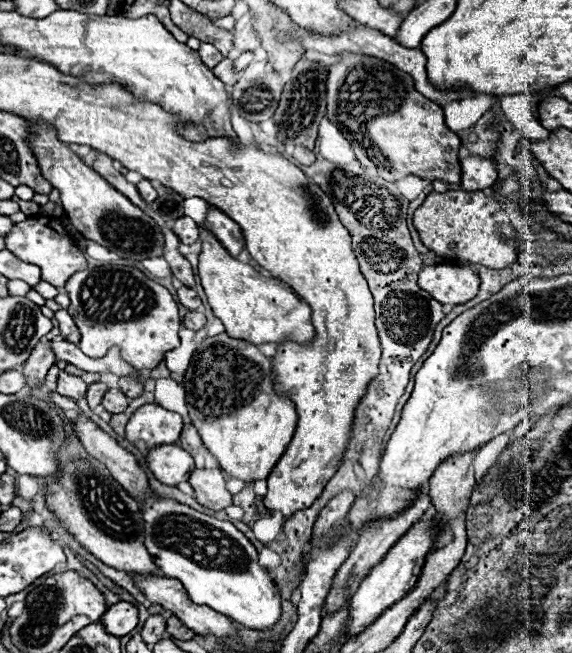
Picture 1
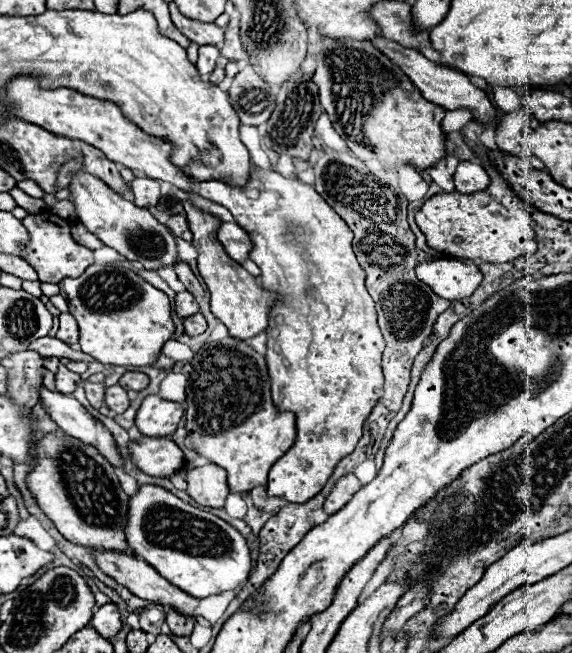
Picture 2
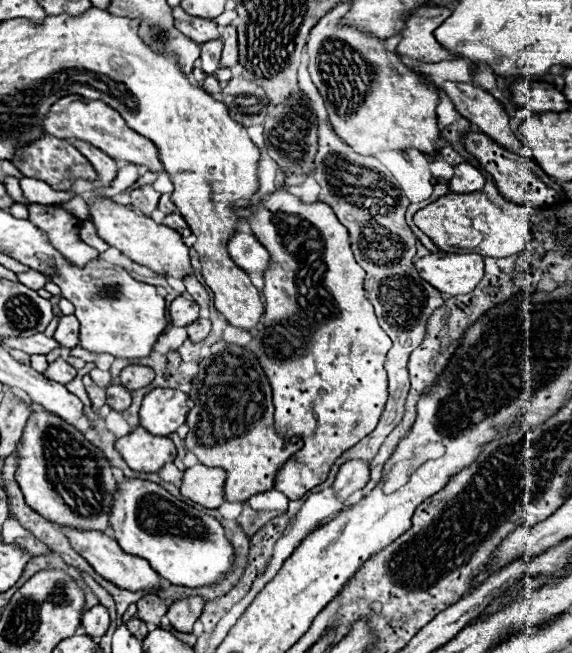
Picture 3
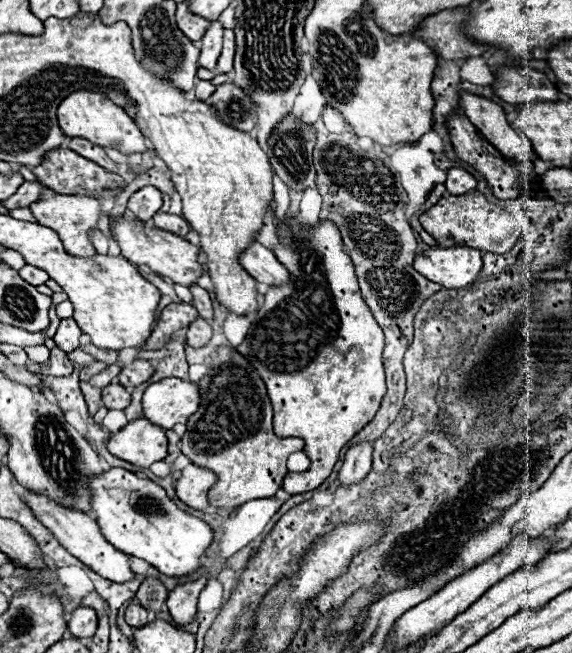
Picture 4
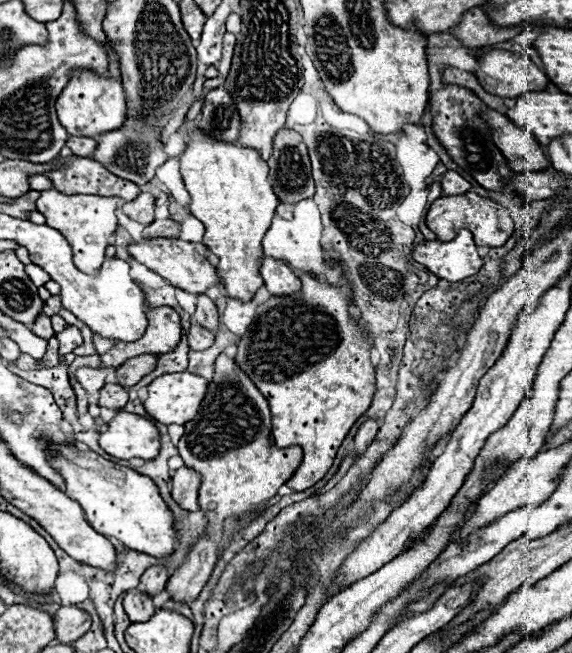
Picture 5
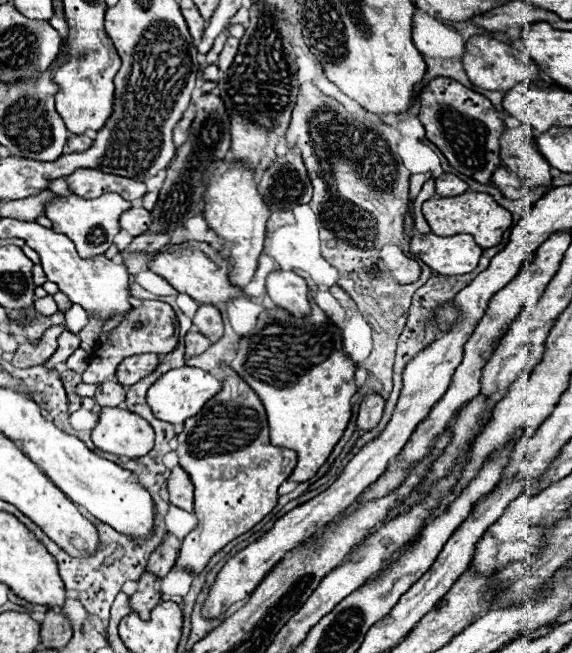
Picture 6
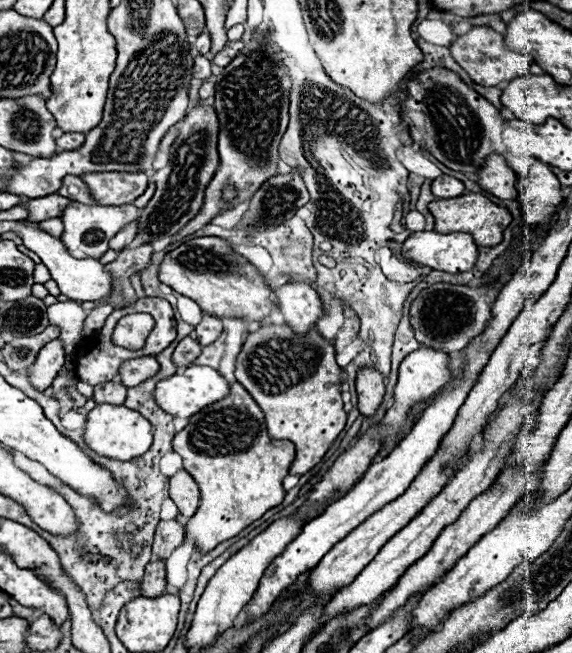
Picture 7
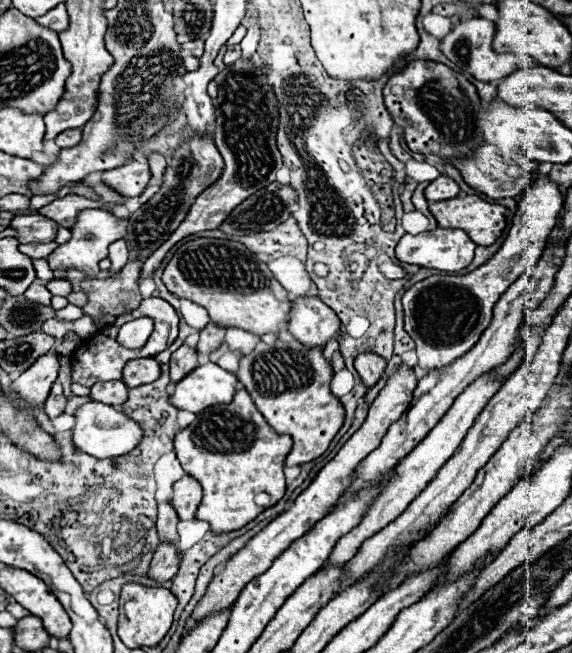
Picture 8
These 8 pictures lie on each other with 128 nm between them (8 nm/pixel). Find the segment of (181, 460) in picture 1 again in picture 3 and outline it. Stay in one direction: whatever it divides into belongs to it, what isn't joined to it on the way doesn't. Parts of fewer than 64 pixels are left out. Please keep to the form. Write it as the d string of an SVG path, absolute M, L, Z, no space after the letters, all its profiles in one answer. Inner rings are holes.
M138 426L134 432L116 440L116 450L132 470L158 472L166 462L172 462L176 448L170 438L154 436Z

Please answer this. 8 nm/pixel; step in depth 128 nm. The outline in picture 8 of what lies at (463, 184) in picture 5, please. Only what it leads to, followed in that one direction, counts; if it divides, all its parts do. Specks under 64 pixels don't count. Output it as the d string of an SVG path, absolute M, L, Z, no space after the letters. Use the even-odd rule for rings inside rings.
M440 176L434 182L430 182L430 186L424 190L424 196L428 202L440 202L446 198L456 198L458 192L460 192L460 188L452 178Z

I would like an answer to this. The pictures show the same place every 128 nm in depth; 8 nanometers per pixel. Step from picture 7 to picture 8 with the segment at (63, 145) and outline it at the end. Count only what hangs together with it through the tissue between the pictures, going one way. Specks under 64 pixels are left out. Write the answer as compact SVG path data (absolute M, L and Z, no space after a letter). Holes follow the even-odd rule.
M64 130L56 136L56 144L60 148L74 148L80 144L80 136L82 136L82 130Z

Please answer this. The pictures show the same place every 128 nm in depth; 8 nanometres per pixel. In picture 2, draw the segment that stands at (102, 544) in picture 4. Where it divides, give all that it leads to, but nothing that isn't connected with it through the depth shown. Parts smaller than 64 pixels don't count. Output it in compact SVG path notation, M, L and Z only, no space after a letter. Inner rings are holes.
M88 548L90 550L90 554L94 556L94 560L96 560L96 564L98 564L98 568L102 570L102 572L106 572L108 576L112 576L118 584L122 584L122 586L126 586L132 594L136 594L136 596L140 596L140 598L144 598L144 600L150 600L150 602L154 602L154 604L162 604L162 606L172 606L172 608L176 608L178 612L182 612L182 614L186 614L186 616L194 616L194 610L196 610L196 606L198 606L198 600L196 598L192 598L192 596L188 596L186 592L182 592L180 588L176 588L176 586L172 586L166 578L162 578L150 564L146 564L144 560L140 560L140 558L136 558L136 556L126 556L126 554L120 554L120 552L102 552L102 550L94 550L94 548Z

